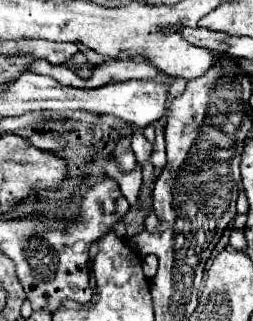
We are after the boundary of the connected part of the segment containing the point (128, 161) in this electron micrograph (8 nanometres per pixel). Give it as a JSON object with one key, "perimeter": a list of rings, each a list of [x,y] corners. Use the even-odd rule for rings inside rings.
{"perimeter":[[[119,137],[119,139],[117,139],[113,159],[119,163],[121,173],[131,173],[131,171],[137,167],[135,153],[133,153],[133,149],[131,149],[131,139],[129,139],[129,137]]]}

